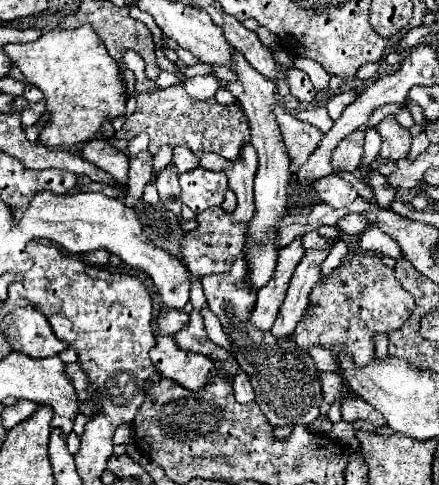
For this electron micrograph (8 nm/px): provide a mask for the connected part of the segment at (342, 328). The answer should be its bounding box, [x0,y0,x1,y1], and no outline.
[294,252,414,366]

